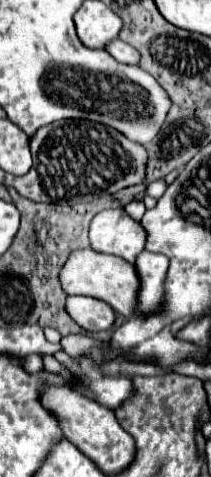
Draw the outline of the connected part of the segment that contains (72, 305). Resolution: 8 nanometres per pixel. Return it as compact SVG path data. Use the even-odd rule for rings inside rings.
M72 295L66 301L66 309L78 325L86 331L106 331L112 329L116 323L116 313L106 305L104 301L98 301L94 297L84 297L84 295Z

